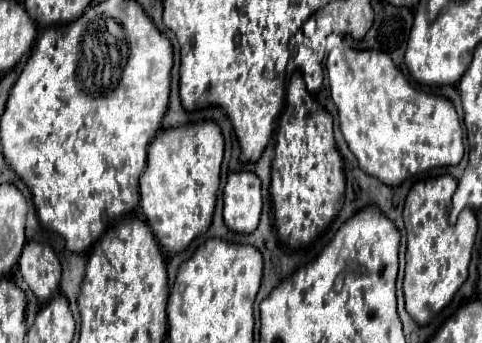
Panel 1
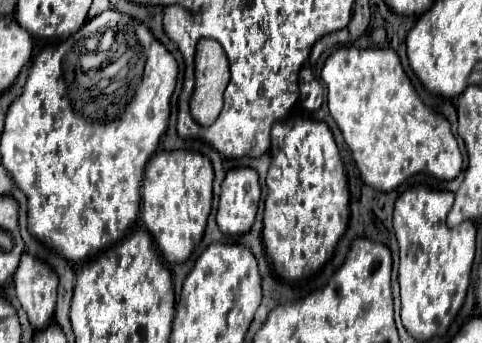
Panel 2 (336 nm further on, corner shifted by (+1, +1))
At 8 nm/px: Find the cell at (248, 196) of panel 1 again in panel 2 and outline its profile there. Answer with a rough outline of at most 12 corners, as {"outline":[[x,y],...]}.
{"outline":[[254,168],[222,182],[218,228],[250,230],[260,204]]}

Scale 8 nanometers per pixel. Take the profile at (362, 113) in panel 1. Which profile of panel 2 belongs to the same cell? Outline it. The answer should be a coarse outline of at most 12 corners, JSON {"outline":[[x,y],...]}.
{"outline":[[338,48],[330,116],[360,176],[392,192],[454,180],[450,122],[394,50]]}

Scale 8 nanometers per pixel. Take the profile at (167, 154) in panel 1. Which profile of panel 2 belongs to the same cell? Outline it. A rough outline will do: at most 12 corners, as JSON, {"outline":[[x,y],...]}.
{"outline":[[162,150],[142,180],[142,220],[184,262],[212,210],[212,162]]}

